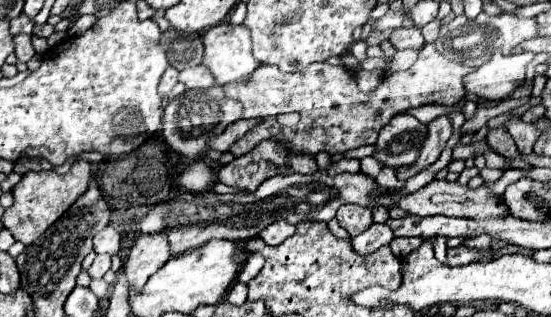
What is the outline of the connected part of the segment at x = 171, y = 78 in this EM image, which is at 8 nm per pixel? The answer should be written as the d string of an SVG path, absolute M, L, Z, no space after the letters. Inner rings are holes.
M168 67L160 79L160 93L162 95L168 95L172 91L172 87L178 83L178 69L174 67Z

